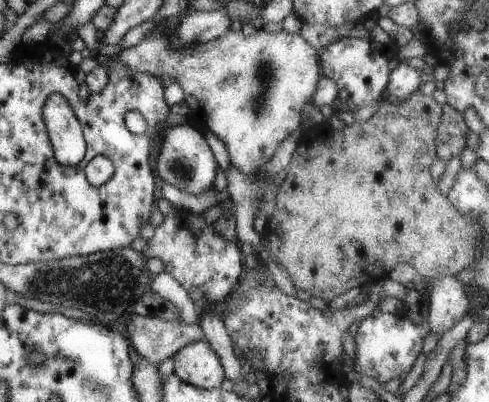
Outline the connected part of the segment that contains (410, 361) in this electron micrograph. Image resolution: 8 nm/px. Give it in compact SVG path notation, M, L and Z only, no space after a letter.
M380 307L359 320L359 327L354 336L355 370L364 376L370 376L384 386L392 378L406 378L412 370L420 354L423 343L429 333L429 324L414 324L410 318L394 316L390 310L384 311Z

